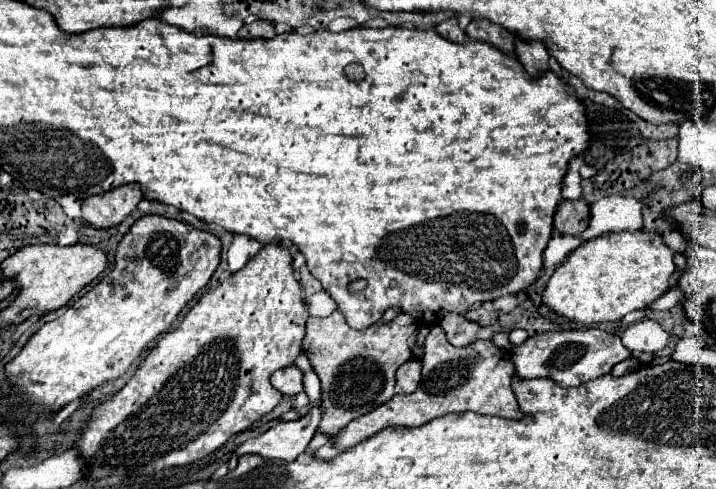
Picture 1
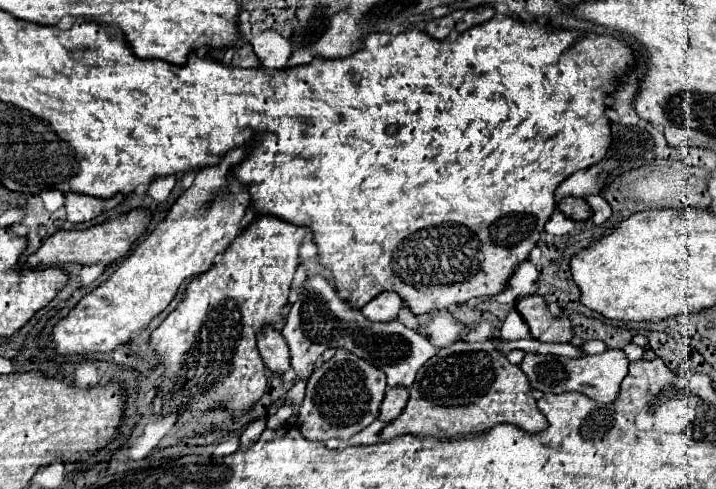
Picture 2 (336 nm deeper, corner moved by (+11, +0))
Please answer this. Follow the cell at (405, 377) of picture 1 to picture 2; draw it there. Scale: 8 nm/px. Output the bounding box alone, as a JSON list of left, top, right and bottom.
[378,387,408,423]

